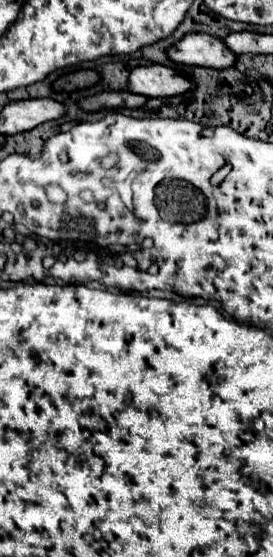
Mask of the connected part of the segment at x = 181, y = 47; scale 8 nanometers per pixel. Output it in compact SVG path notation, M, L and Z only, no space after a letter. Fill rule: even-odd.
M201 33L185 35L185 39L165 49L165 55L169 61L179 65L199 65L213 69L235 63L235 55L231 51L225 51L225 43L221 43L221 39Z

